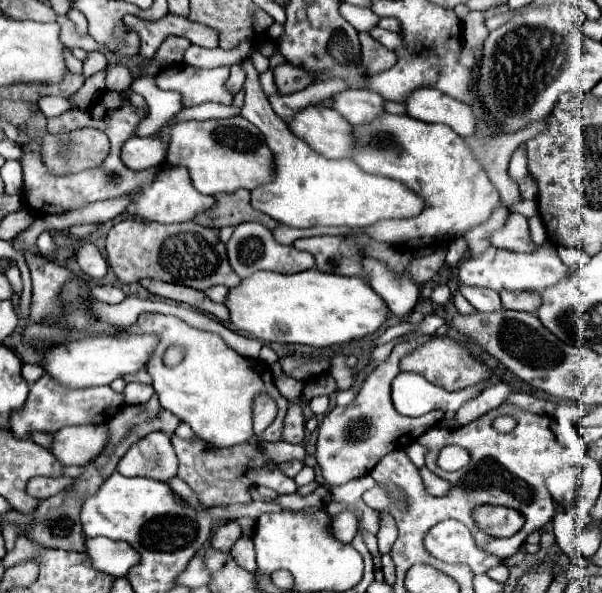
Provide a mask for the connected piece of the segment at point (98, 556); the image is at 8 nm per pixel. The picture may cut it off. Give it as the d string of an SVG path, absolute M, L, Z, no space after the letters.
M88 538L86 554L92 558L94 568L112 576L126 576L128 570L140 562L140 554L128 542L110 538Z

